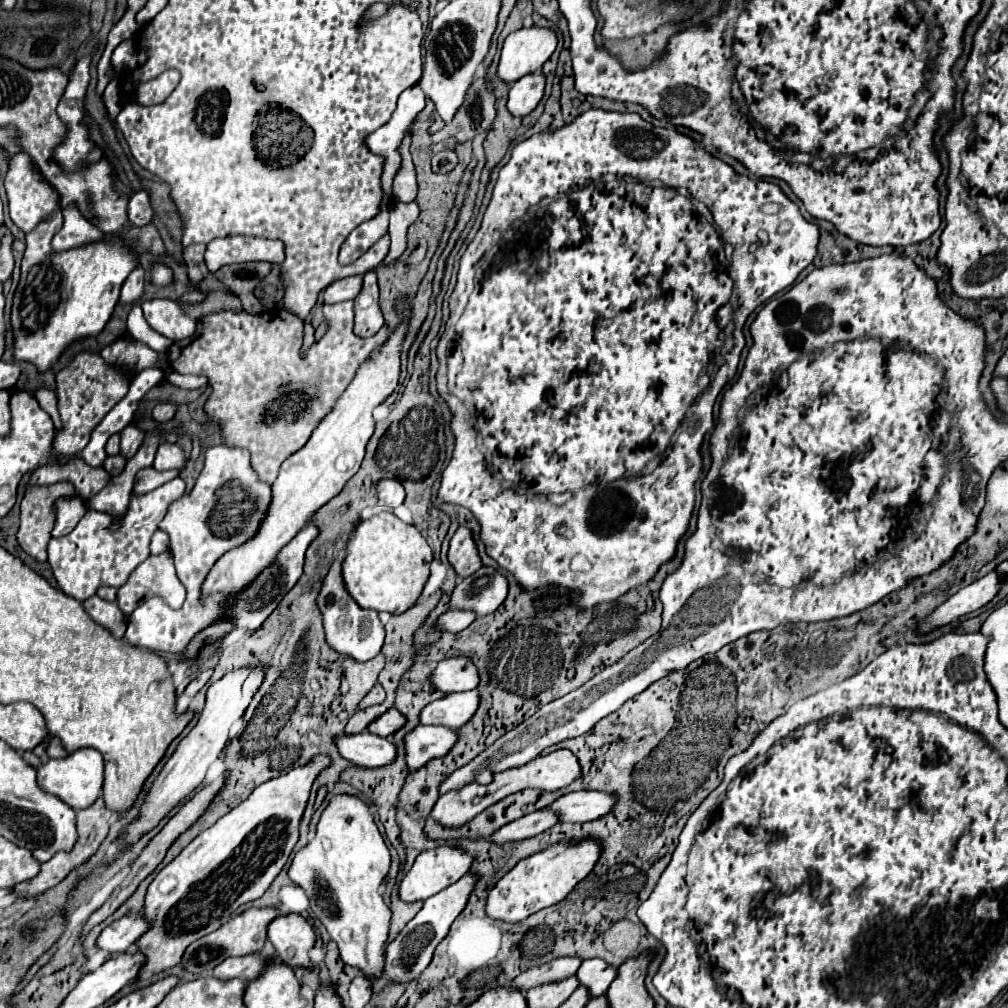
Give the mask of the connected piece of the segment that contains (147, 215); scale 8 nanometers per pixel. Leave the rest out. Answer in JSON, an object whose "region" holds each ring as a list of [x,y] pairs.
{"region":[[[139,190],[132,194],[128,202],[128,218],[136,226],[145,226],[152,221],[152,208],[147,191]]]}

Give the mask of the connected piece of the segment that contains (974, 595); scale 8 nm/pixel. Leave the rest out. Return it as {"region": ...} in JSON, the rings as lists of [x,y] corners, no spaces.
{"region":[[[996,572],[986,574],[984,578],[976,580],[972,586],[962,588],[952,598],[948,598],[944,604],[940,604],[940,610],[936,610],[930,618],[920,622],[920,626],[918,626],[920,632],[928,632],[936,626],[944,626],[964,614],[970,614],[974,610],[982,608],[996,596],[1000,586],[1002,586],[1002,582],[998,580]]]}

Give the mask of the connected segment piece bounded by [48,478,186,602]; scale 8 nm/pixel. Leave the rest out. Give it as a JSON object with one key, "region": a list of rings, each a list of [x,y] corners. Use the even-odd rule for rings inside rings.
{"region":[[[174,478],[162,484],[158,490],[146,494],[132,494],[128,510],[120,518],[98,510],[88,510],[70,534],[52,538],[48,544],[48,562],[52,566],[60,590],[84,602],[94,596],[100,586],[120,588],[128,580],[130,572],[150,556],[152,534],[162,522],[162,516],[166,516],[166,508],[172,504],[172,500],[182,498],[184,490],[184,480]],[[112,524],[118,524],[120,528],[110,530]]]}

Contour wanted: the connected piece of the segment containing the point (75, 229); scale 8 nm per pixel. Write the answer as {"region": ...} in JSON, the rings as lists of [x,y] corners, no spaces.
{"region":[[[68,204],[62,210],[62,214],[64,214],[64,226],[52,238],[54,252],[66,252],[70,248],[86,246],[88,242],[104,240],[104,234],[84,218],[84,214],[80,212],[80,208],[76,204]]]}

